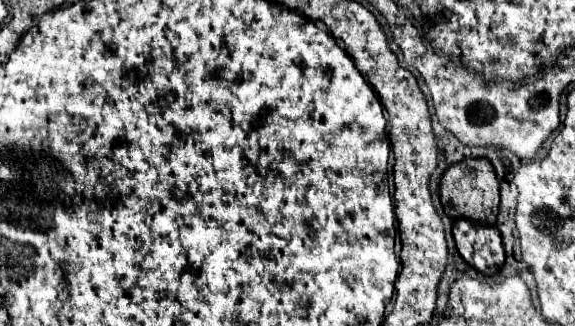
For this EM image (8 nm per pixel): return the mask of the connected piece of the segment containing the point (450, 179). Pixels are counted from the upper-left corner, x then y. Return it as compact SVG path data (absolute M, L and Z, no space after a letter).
M464 159L452 165L440 181L440 201L450 219L470 219L482 225L496 225L500 207L500 185L488 159Z

